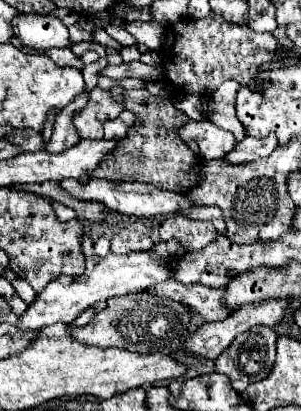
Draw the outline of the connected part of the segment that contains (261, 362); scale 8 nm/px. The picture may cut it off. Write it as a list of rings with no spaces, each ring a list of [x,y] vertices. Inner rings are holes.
[[[255,325],[247,333],[235,337],[235,341],[215,359],[215,371],[227,375],[229,381],[231,381],[231,387],[237,393],[243,393],[243,389],[247,389],[247,385],[251,385],[255,381],[261,381],[273,369],[275,341],[277,341],[277,335],[275,335],[275,331],[271,327]]]

